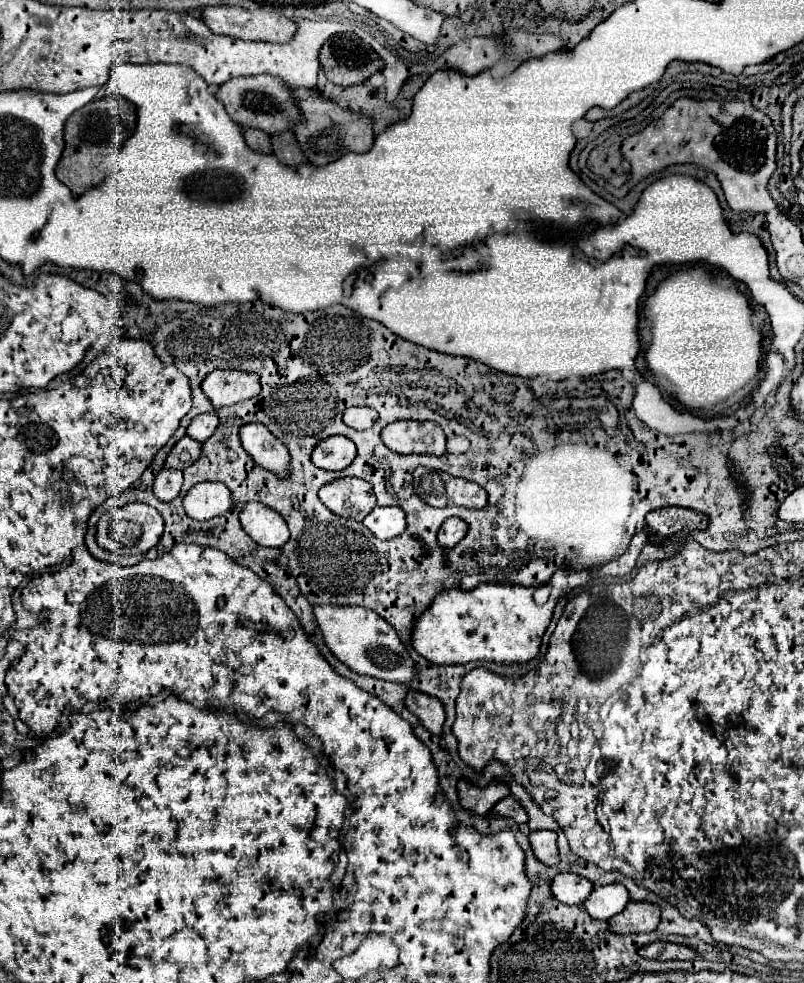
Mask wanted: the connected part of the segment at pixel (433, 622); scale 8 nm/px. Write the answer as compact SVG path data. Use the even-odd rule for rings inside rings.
M566 569L556 571L550 579L552 589L544 605L536 605L536 601L532 599L534 587L508 585L508 583L482 583L474 591L448 589L442 595L436 595L432 605L416 621L416 627L412 633L412 645L422 657L438 665L456 665L456 663L468 663L468 661L494 661L498 665L524 665L538 657L540 641L552 619L552 611L564 593L580 585L578 575L580 575L578 571L572 571L570 575Z

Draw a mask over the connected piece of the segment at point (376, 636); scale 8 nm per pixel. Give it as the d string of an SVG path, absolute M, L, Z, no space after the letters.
M322 605L314 607L314 615L324 633L324 641L334 653L334 657L346 663L352 671L404 685L408 685L418 675L416 663L410 659L408 649L402 645L394 627L386 623L382 617L378 617L374 611L364 607Z

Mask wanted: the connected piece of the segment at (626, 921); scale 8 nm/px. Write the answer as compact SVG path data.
M630 901L622 913L614 915L608 921L608 925L610 925L610 931L622 933L622 935L650 933L650 931L654 931L658 927L660 917L662 917L662 911L660 911L658 905Z

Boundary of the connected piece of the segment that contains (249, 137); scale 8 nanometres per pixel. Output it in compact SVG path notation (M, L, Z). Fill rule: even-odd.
M244 129L244 139L246 143L254 149L254 151L260 151L260 153L270 153L272 147L270 147L270 135L260 131L260 129Z

